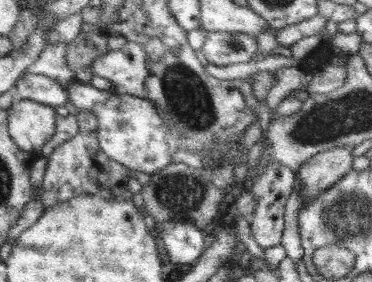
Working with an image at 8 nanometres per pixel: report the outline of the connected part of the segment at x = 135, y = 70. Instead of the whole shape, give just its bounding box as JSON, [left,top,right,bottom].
[75,42,149,99]

